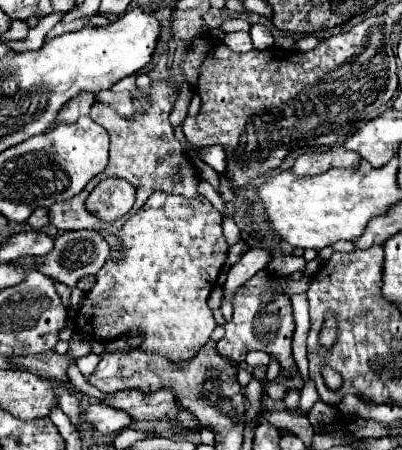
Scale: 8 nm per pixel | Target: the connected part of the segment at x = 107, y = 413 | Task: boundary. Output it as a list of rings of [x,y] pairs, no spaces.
[[[97,404],[97,406],[89,406],[85,412],[85,420],[97,428],[103,434],[111,434],[111,432],[121,432],[123,428],[129,428],[133,424],[133,418],[127,416],[127,412],[105,406],[105,404]]]

